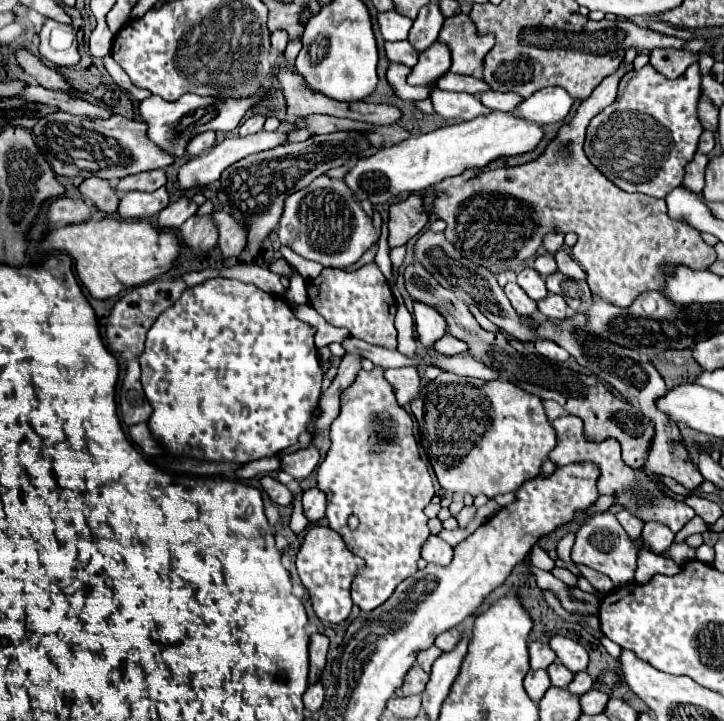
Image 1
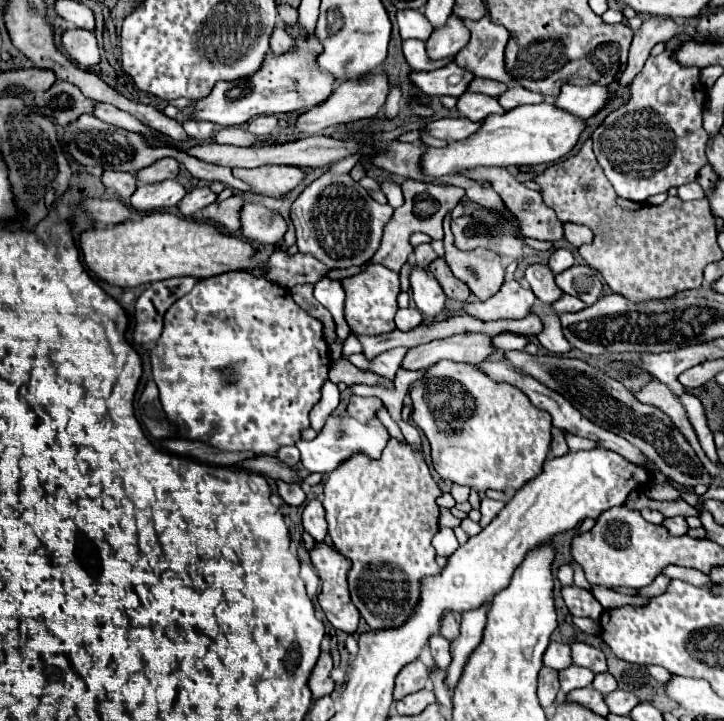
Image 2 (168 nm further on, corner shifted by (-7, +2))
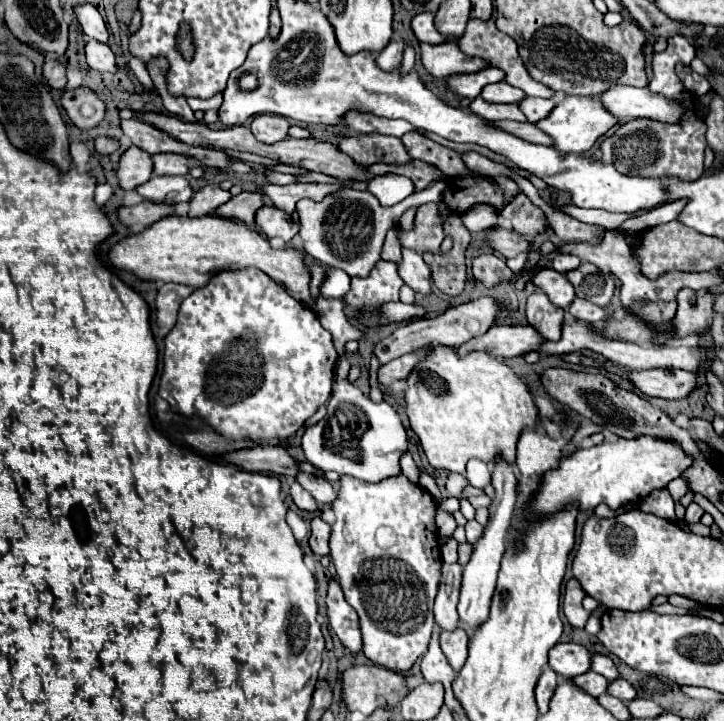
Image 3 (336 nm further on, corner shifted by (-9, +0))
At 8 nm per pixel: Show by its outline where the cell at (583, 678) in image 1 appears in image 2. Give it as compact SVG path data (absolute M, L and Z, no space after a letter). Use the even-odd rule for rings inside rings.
M597 673L595 679L593 679L593 683L591 683L591 687L605 695L605 693L617 689L617 681L615 681L613 675L609 675L609 673Z

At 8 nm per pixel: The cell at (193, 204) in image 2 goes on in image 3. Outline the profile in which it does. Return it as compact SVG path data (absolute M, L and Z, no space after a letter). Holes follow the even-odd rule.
M205 185L201 191L197 191L191 199L191 211L189 217L203 217L211 215L217 207L227 203L231 199L231 193L221 189L219 185Z

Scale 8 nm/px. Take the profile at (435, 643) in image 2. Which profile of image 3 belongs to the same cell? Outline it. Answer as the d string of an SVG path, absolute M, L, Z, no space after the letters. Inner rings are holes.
M459 627L455 631L441 631L441 649L455 671L459 671L467 659L467 641L467 633Z

